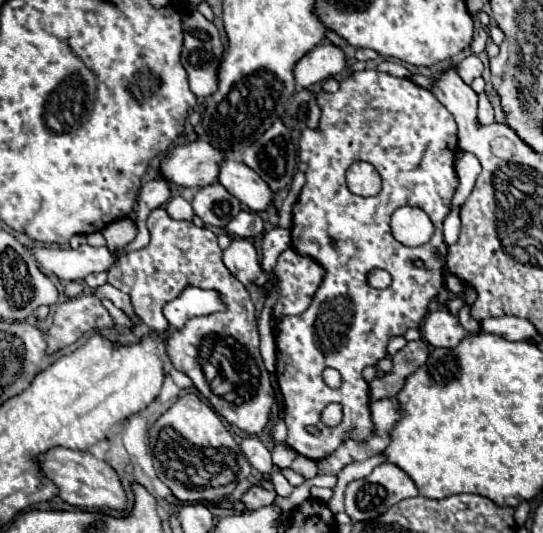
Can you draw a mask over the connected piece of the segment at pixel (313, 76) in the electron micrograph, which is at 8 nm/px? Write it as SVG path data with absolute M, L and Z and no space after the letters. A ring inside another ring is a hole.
M320 43L294 65L294 79L296 85L310 87L314 83L326 81L328 77L342 73L344 67L346 59L342 49L332 43Z

